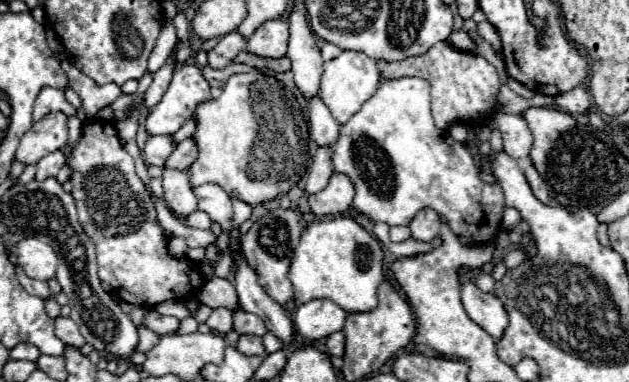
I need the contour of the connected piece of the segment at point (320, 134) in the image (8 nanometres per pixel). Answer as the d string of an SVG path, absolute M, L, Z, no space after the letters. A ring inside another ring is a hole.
M321 97L309 99L309 126L311 127L311 139L317 145L333 145L339 137L339 123L333 119L327 105L321 101Z

